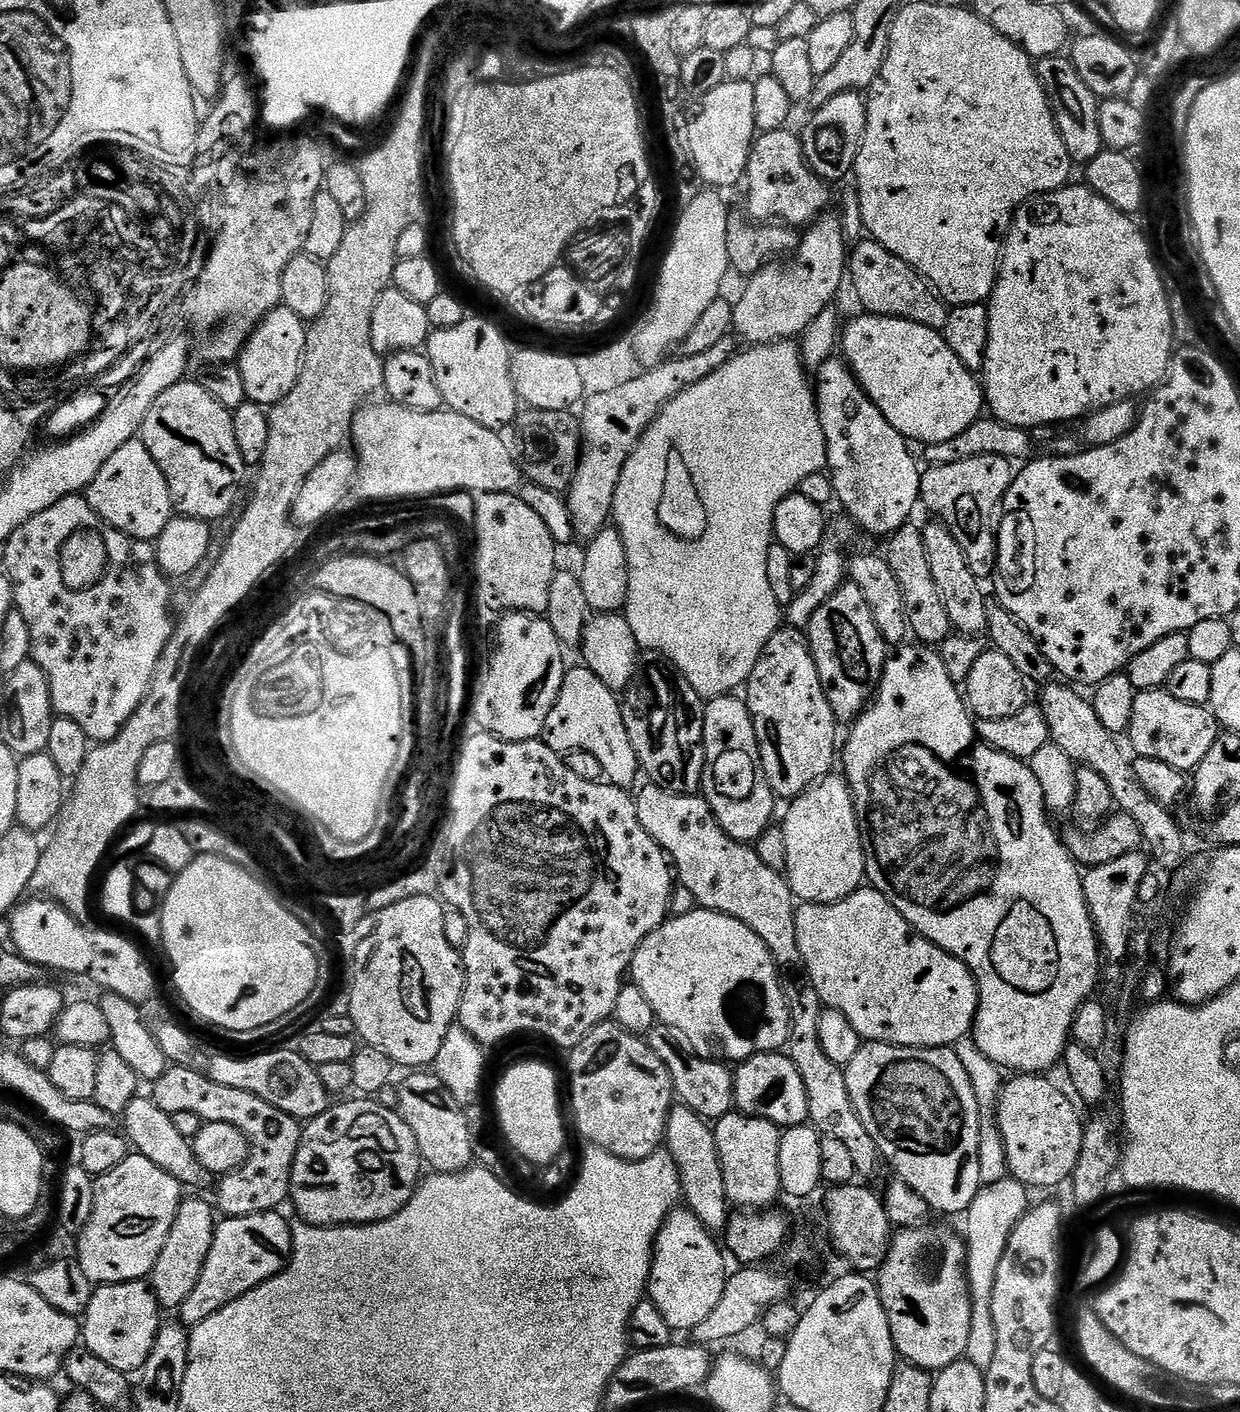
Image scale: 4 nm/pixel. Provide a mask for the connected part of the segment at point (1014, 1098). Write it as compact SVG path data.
M1016 1074L1012 1081L1000 1089L1000 1101L996 1103L996 1125L1000 1128L1002 1142L1006 1146L1009 1173L1023 1182L1029 1190L1036 1188L1056 1188L1067 1181L1076 1169L1078 1154L1082 1150L1085 1121L1080 1120L1074 1105L1068 1101L1069 1093L1048 1081L1044 1074Z

